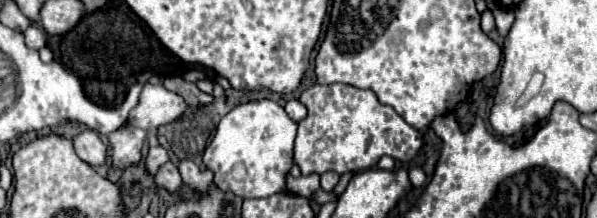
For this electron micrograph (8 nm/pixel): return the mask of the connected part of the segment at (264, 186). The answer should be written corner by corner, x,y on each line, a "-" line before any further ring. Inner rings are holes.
274,100
238,104
218,124
212,144
204,152
204,164
214,172
214,182
242,198
266,198
286,190
286,174
294,160
296,122

